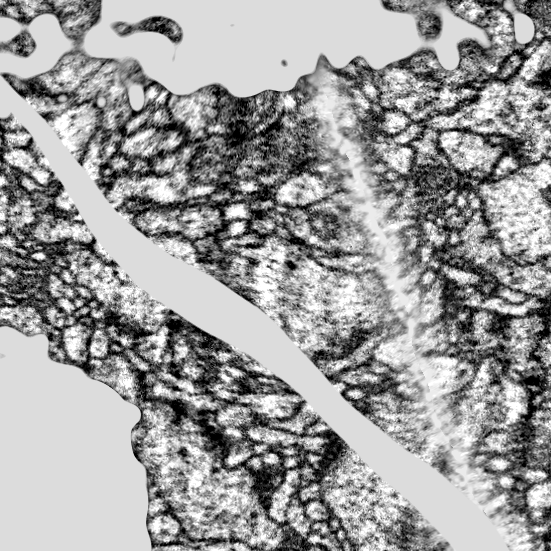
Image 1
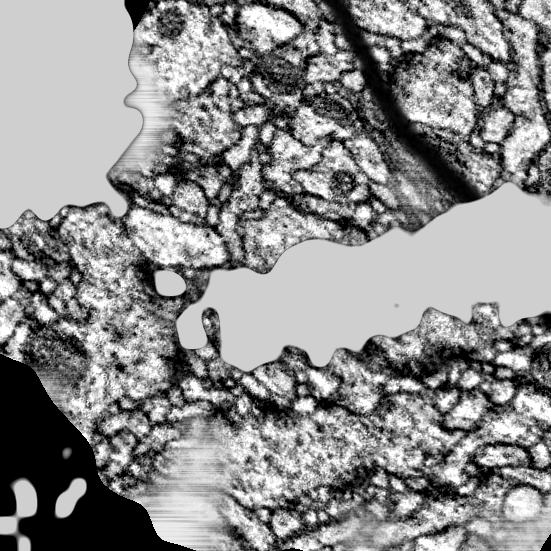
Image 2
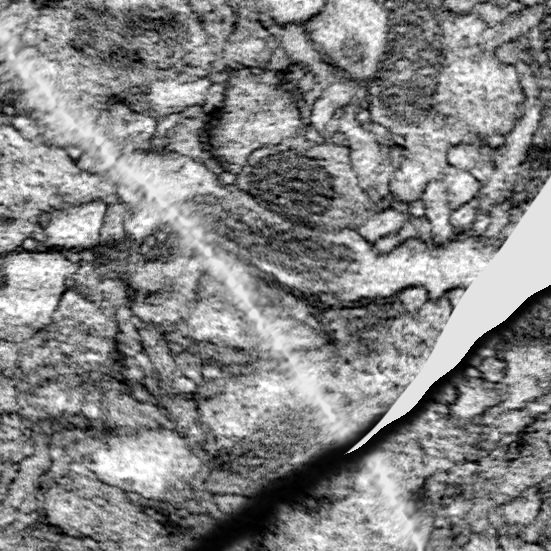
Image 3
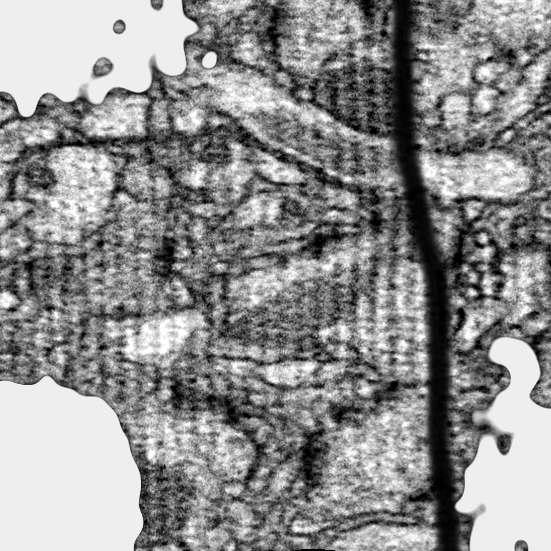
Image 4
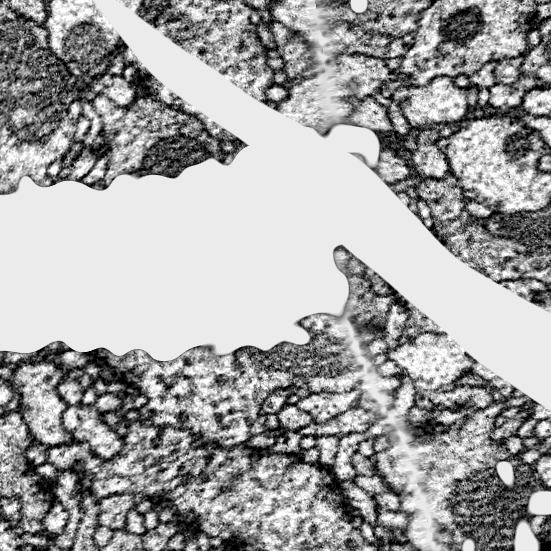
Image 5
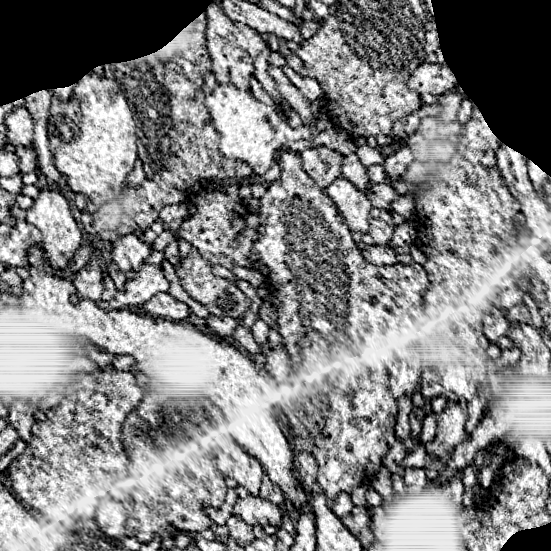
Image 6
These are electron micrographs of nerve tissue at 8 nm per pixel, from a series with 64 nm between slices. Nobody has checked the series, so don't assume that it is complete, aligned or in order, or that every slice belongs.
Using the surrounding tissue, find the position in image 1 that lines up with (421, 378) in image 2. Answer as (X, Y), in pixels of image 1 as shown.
(119, 339)

